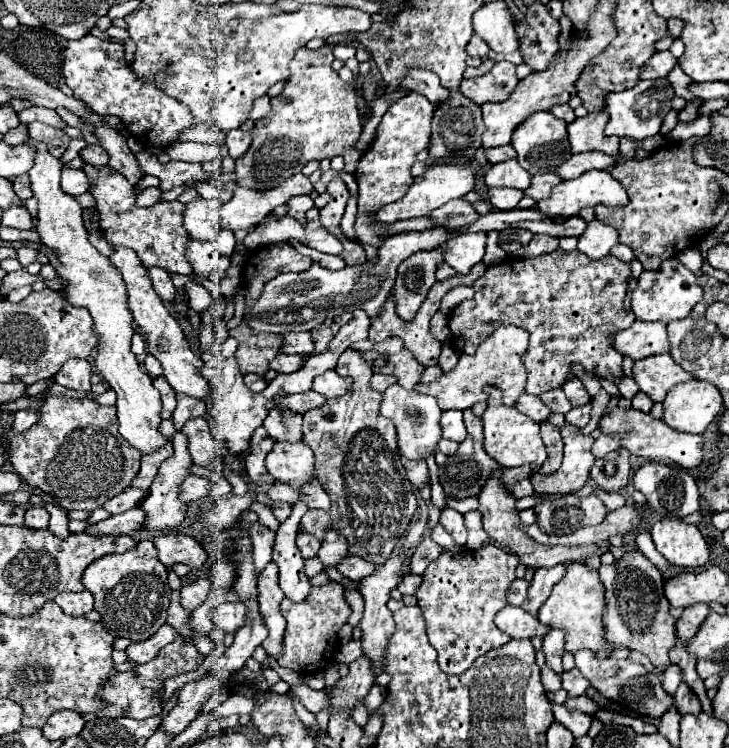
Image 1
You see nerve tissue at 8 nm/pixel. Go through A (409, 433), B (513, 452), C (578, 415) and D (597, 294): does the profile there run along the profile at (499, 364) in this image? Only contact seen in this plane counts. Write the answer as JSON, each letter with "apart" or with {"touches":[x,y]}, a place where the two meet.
{"A":{"touches":[430,395]},"B":{"touches":[502,394]},"C":"apart","D":{"touches":[521,357]}}

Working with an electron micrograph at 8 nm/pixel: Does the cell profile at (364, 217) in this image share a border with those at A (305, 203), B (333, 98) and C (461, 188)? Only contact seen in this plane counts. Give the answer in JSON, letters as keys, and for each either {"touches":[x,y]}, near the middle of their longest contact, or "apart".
{"A":"apart","B":{"touches":[357,163]},"C":{"touches":[390,203]}}

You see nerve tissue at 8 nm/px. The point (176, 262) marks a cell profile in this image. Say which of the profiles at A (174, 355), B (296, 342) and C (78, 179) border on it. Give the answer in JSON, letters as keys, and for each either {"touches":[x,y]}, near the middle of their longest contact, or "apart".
{"A":{"touches":[135,253]},"B":"apart","C":{"touches":[87,177]}}

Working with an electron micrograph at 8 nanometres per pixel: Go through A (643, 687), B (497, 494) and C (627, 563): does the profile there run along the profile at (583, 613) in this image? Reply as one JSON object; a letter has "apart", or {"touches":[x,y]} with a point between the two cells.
{"A":{"touches":[593,651]},"B":{"touches":[574,560]},"C":{"touches":[602,610]}}

